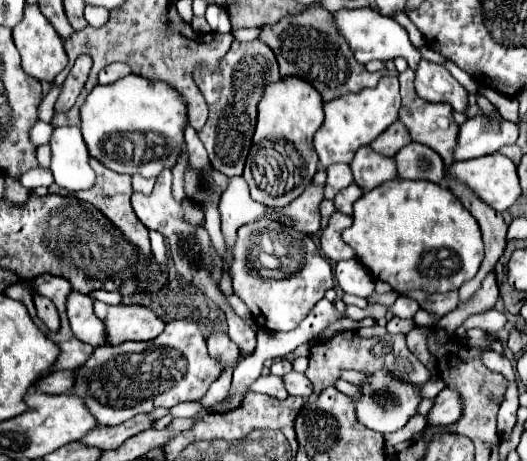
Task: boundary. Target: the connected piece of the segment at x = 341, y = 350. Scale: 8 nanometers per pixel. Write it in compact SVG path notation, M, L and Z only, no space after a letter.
M341 331L341 333L333 335L327 343L315 343L311 347L309 369L305 371L305 375L311 379L315 391L307 399L307 403L317 401L321 391L327 389L329 385L335 385L339 381L339 377L341 377L341 371L347 371L347 369L361 371L361 373L367 373L367 375L377 373L379 369L387 369L387 371L391 371L391 375L395 379L407 381L413 387L421 387L429 379L427 369L423 369L423 365L419 365L419 361L415 361L413 353L407 349L405 335L389 335L387 333L381 339L377 339L377 337L367 339L367 337L359 337L357 331Z

